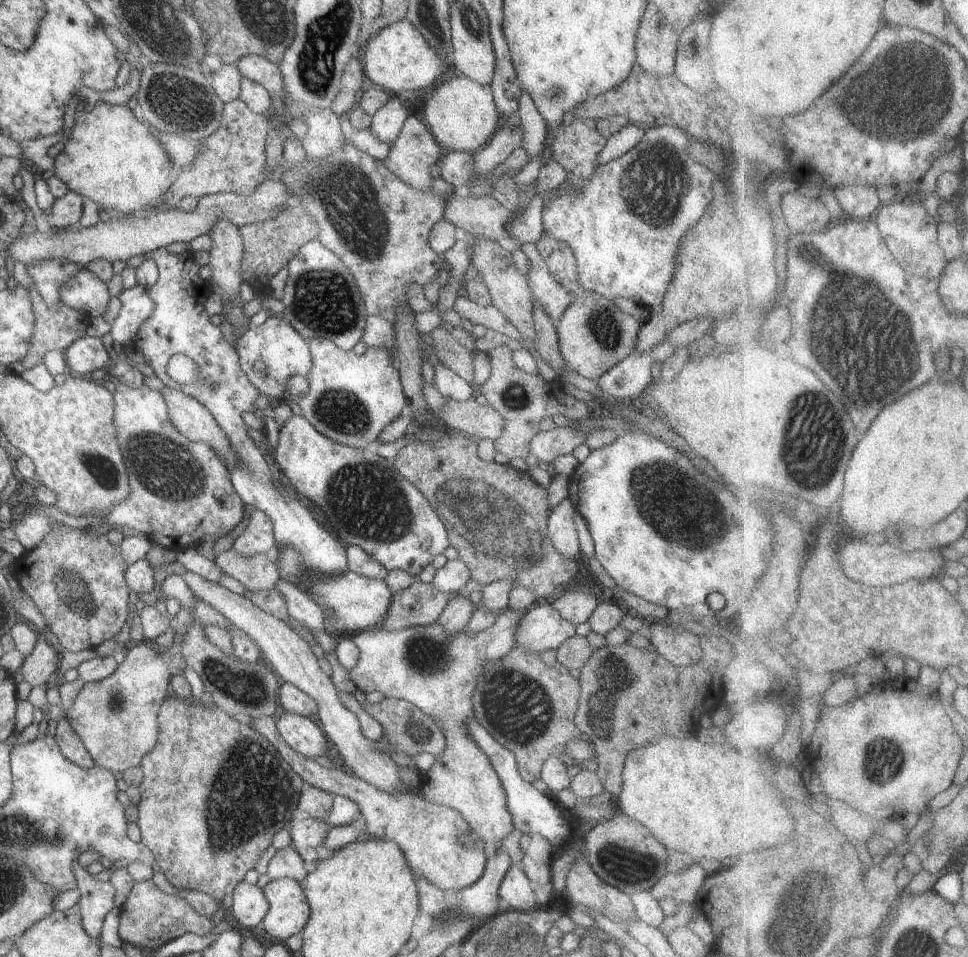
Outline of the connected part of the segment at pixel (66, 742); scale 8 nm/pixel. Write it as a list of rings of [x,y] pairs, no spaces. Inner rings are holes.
[[[66,717],[57,722],[54,738],[58,748],[60,748],[60,752],[67,760],[84,769],[90,769],[95,766],[94,760],[86,751],[84,744],[82,744],[80,736],[77,736],[74,730],[70,728]]]

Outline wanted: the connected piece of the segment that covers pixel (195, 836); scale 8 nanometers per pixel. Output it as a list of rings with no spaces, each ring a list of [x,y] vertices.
[[[169,695],[167,699],[163,700],[157,722],[159,729],[158,742],[148,754],[144,754],[142,763],[139,765],[143,773],[143,780],[139,787],[142,796],[137,805],[137,825],[140,827],[140,834],[142,835],[141,844],[152,850],[156,860],[156,869],[164,874],[164,877],[172,886],[183,890],[198,890],[198,892],[208,894],[214,901],[222,901],[224,896],[232,895],[234,888],[244,881],[246,873],[254,869],[260,854],[272,845],[272,836],[280,832],[289,821],[293,820],[293,812],[298,807],[300,794],[302,793],[303,781],[264,736],[255,732],[249,725],[236,722],[233,717],[224,713],[220,708],[210,709],[194,697],[184,699]]]

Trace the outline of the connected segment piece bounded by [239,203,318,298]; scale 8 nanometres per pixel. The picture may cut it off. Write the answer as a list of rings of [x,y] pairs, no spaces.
[[[297,203],[282,208],[276,218],[264,222],[252,222],[239,228],[244,246],[244,257],[240,266],[242,280],[261,297],[268,297],[271,278],[298,254],[298,250],[318,236],[318,227],[304,207]]]

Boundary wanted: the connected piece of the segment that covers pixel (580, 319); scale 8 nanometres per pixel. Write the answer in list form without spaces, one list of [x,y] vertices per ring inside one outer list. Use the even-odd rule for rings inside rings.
[[[580,291],[556,322],[559,350],[570,370],[595,380],[635,350],[641,322],[620,310],[613,299],[596,291]]]

